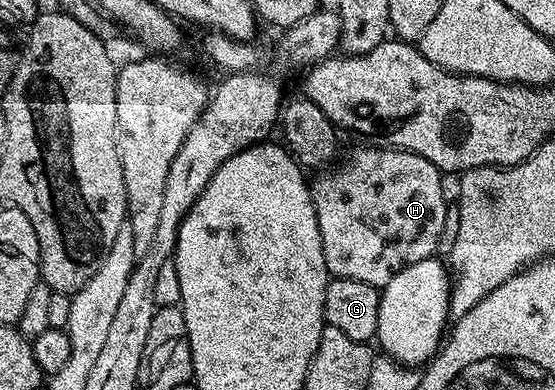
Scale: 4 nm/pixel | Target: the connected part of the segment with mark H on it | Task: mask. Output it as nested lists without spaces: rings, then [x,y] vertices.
[[[384,145],[365,146],[369,147],[357,147],[350,153],[349,159],[343,160],[344,158],[342,158],[336,165],[322,170],[318,174],[322,175],[317,180],[312,180],[311,190],[315,217],[319,221],[319,233],[323,237],[323,257],[327,261],[330,276],[335,279],[363,281],[367,285],[380,289],[387,285],[387,281],[391,281],[391,277],[395,277],[395,273],[407,269],[407,265],[415,265],[415,261],[423,261],[434,254],[436,242],[439,241],[439,235],[443,232],[444,218],[447,217],[451,207],[450,204],[445,204],[445,183],[441,180],[444,179],[443,173],[435,165],[431,165],[431,161],[427,161],[427,157],[419,157],[410,151],[396,151],[393,147]]]

